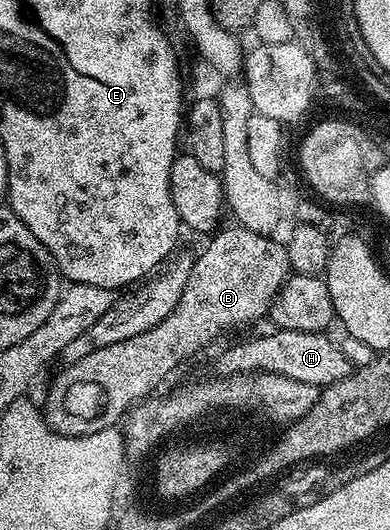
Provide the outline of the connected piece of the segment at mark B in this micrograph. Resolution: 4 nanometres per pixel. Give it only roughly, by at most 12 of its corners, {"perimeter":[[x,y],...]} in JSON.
{"perimeter":[[239,223],[163,323],[63,366],[55,433],[119,426],[187,357],[269,316],[287,244]]}

